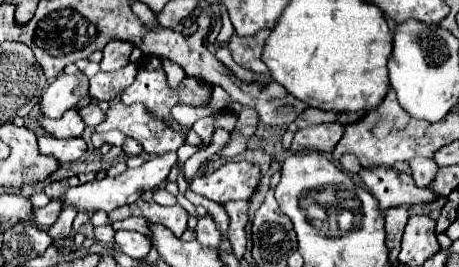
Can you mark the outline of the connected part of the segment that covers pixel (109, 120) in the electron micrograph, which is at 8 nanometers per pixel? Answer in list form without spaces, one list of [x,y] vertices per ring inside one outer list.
[[[120,101],[110,105],[106,119],[96,125],[96,131],[104,133],[112,129],[138,139],[144,151],[154,155],[160,151],[176,151],[180,145],[186,143],[186,135],[168,127],[164,119],[150,113],[141,103],[127,106]]]

